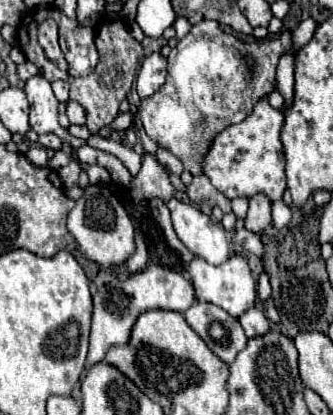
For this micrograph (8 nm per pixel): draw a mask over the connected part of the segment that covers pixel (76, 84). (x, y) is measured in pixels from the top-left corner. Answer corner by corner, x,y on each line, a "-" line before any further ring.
123,19
101,21
97,25
94,41
101,53
101,59
93,73
89,73
85,77
69,77
71,99
77,101
85,109
89,131
97,131
97,129
109,125
117,117
119,103
129,93
133,79
137,75
137,67
141,65
141,59
143,59
143,47
137,39
133,39
133,35
129,33

